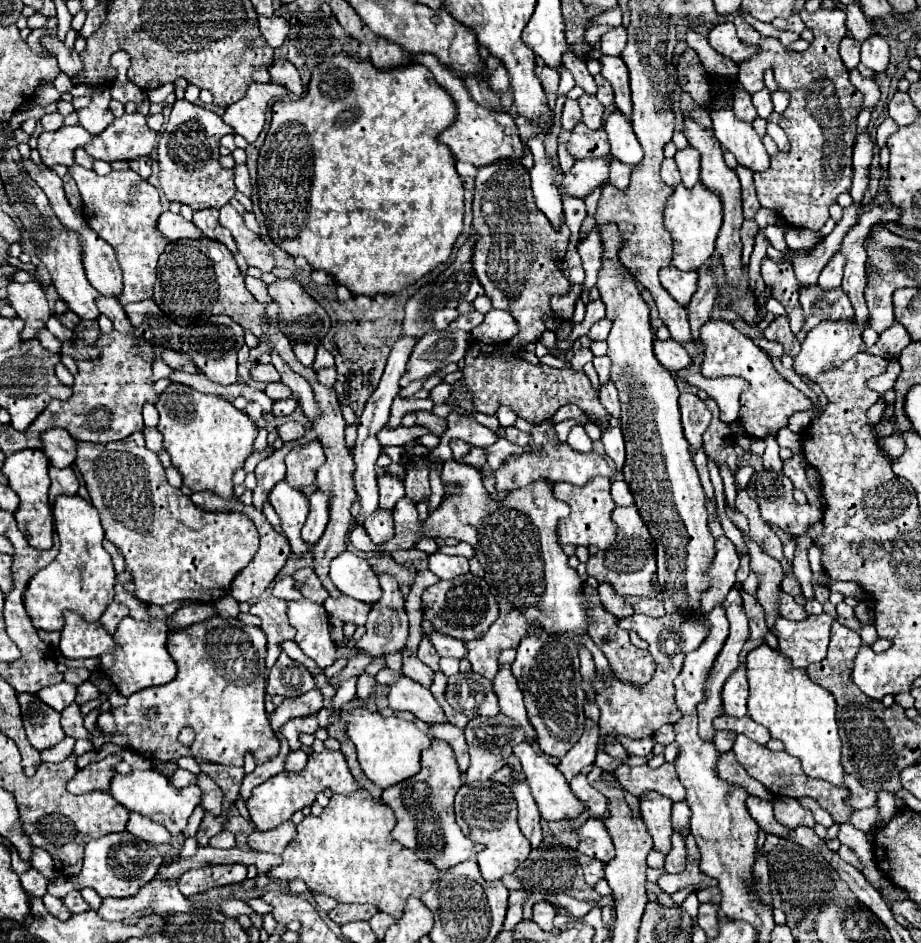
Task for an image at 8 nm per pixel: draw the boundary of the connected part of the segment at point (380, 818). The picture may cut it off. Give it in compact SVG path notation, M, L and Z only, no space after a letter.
M358 790L352 796L334 794L330 798L330 804L324 808L324 812L320 816L310 814L296 826L296 838L284 850L282 866L272 868L270 874L274 878L286 880L286 882L294 880L294 878L300 878L300 880L306 882L306 886L312 892L328 894L334 900L344 902L344 904L348 904L348 902L356 902L356 904L368 902L368 904L376 906L380 912L386 912L390 916L400 918L404 914L406 900L410 896L420 898L436 882L438 868L428 864L428 862L422 862L414 852L404 848L402 844L398 844L390 836L394 826L396 826L394 812L386 804L374 802L372 796L366 790Z

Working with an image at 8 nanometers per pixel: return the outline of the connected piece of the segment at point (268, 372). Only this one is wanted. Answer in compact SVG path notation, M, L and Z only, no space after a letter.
M254 362L250 368L250 378L256 382L280 382L280 374L272 364Z

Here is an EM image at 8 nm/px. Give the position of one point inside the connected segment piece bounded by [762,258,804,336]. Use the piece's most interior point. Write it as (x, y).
(779, 276)

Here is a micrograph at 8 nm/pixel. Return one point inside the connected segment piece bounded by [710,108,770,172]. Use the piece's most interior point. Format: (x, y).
(739, 137)

